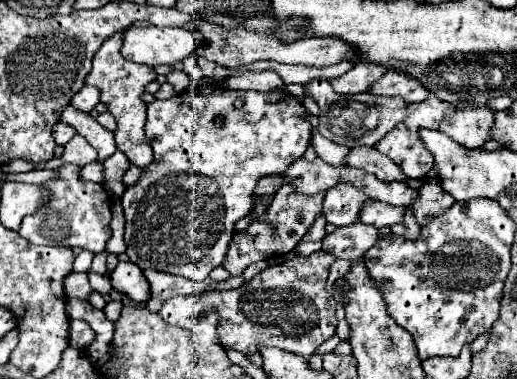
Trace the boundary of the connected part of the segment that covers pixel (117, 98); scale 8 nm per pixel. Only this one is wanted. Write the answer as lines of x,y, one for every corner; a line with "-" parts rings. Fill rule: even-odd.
116,32
112,38
108,38
100,50
94,54
92,60
92,72
86,78
86,84
96,86
102,94
102,102
110,106
112,116
116,118
116,146
120,152
126,154
126,158
134,164
134,166
148,166
152,162
152,148
144,136
144,122
146,122
146,104
142,102
142,94
146,84
150,84
152,80
156,80
156,72
150,66
144,64
136,64
136,62
128,62
120,56
120,46
122,46
122,32

